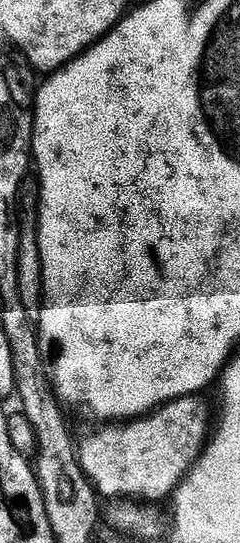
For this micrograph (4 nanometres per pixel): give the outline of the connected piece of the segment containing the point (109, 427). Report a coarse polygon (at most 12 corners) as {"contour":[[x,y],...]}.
{"contour":[[202,401],[78,440],[100,496],[174,492],[201,450]]}

